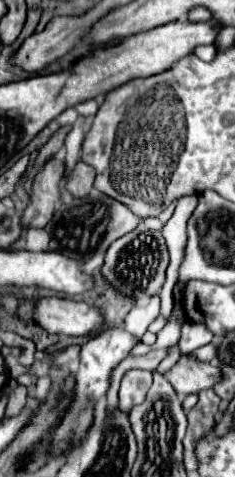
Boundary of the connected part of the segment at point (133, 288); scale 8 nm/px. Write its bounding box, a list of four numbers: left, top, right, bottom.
[101,229,169,301]

